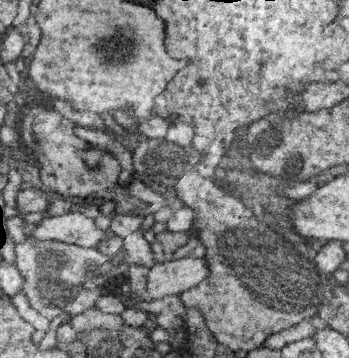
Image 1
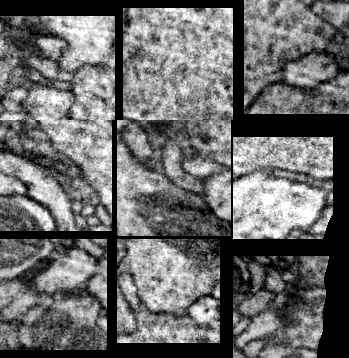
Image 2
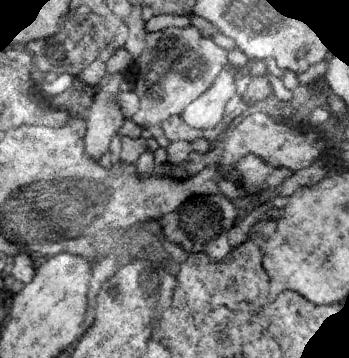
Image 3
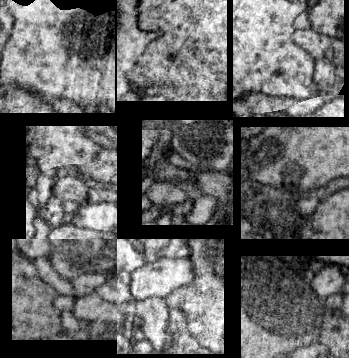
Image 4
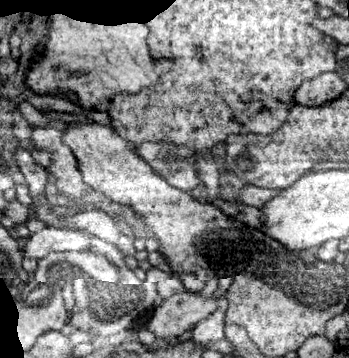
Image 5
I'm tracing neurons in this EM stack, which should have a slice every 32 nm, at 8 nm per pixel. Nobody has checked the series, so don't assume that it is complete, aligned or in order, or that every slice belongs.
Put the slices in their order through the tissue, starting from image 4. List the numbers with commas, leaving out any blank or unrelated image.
4, 1, 3, 5, 2

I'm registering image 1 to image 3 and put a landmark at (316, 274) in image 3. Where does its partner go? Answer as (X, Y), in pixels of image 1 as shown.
(138, 42)

